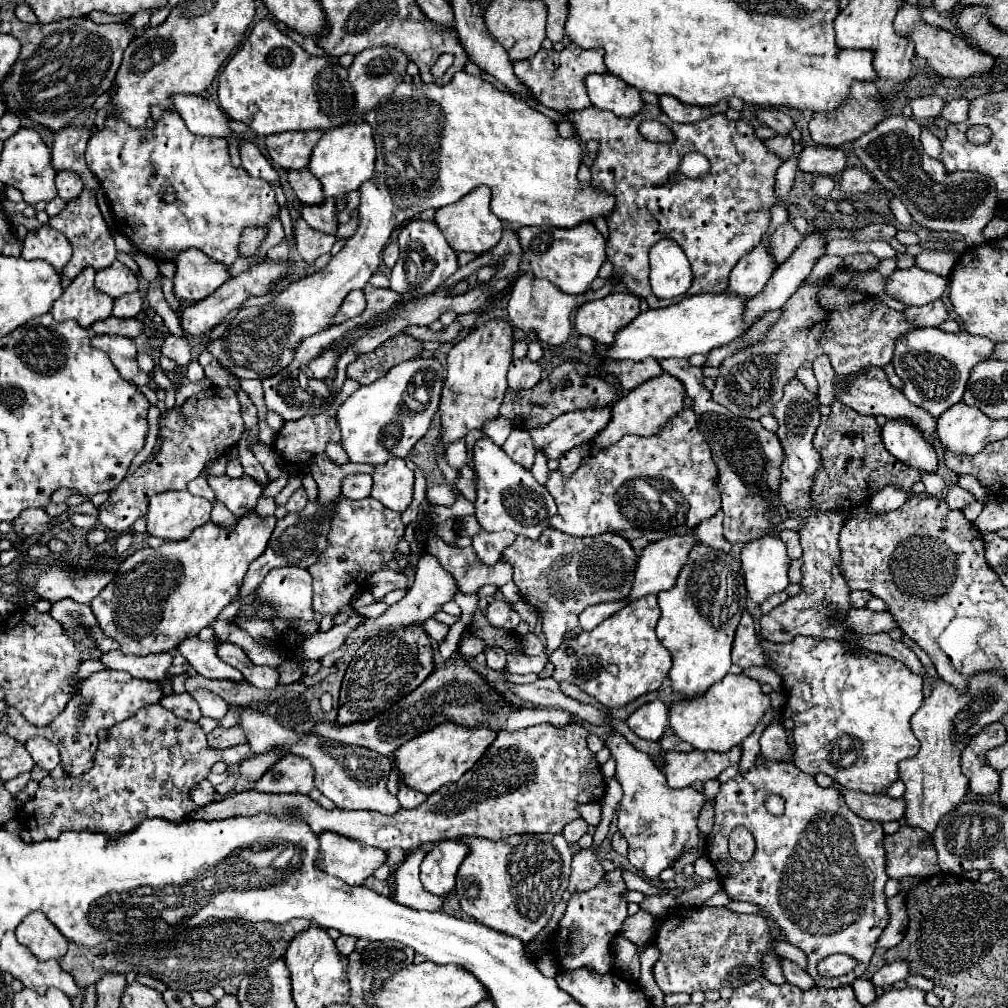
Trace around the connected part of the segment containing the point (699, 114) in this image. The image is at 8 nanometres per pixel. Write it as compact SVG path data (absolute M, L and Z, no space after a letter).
M660 96L660 108L662 112L674 120L674 122L698 122L698 120L704 120L712 114L724 114L728 110L728 102L720 102L712 108L696 108L696 106L688 106L688 104L682 104L680 100L672 98L672 96Z

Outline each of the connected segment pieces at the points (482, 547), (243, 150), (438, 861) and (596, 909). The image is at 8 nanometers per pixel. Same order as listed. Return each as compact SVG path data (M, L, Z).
M480 532L478 536L472 538L472 548L476 554L480 554L480 560L488 566L496 564L502 558L502 550L512 544L516 536L512 532L500 532L500 534L490 534L490 532Z
M240 142L240 156L242 156L242 168L250 176L262 178L270 186L278 186L280 184L278 172L270 166L270 162L262 156L262 152L252 142Z
M440 840L420 866L420 882L426 892L444 896L454 890L454 878L468 848L456 840Z
M620 870L608 872L604 880L586 892L572 894L568 900L566 914L560 920L558 936L556 936L556 950L558 950L558 964L566 970L574 968L592 968L600 974L608 974L612 970L612 954L610 942L621 932L624 920L628 917L628 902L622 898L626 890Z

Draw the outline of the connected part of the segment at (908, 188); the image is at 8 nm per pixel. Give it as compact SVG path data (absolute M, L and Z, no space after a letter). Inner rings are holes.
M890 116L874 130L854 140L852 150L876 180L904 202L912 220L922 228L962 234L968 246L980 246L986 242L982 230L996 214L996 186L988 176L974 172L948 172L940 160L928 156L922 150L920 124L916 120Z

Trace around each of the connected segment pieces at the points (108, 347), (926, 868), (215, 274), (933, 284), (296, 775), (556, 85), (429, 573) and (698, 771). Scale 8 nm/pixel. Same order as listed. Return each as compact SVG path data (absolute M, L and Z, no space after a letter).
M92 336L92 346L104 350L126 380L136 386L150 386L150 376L136 364L136 346L132 340L122 336Z
M902 826L894 836L884 836L886 850L886 874L890 878L902 880L910 876L932 876L938 874L936 850L930 842L922 844L926 834L920 828Z
M186 248L184 252L178 252L174 256L174 264L176 264L176 274L174 274L174 296L182 302L198 302L206 296L210 296L218 286L222 286L230 274L230 266L226 264L218 264L212 258L208 258L204 252L196 250L196 248Z
M918 266L908 270L896 270L886 284L886 294L894 300L904 302L906 306L924 306L932 300L940 300L948 280L944 276L924 272Z
M284 756L280 758L256 784L252 784L258 792L298 792L310 794L314 790L314 770L308 760L300 756Z
M568 44L564 50L540 50L532 60L518 60L514 64L516 76L532 90L532 94L538 98L540 104L558 110L558 112L578 112L590 106L584 80L588 74L606 74L604 68L604 50L592 48L592 50L580 50L576 44Z
M424 552L424 554L420 556L420 560L418 560L414 586L408 590L408 594L406 594L400 602L396 602L394 606L388 606L388 610L386 610L384 614L380 614L380 616L376 616L376 618L364 618L362 624L346 636L346 640L344 640L342 646L350 648L350 646L356 644L358 640L366 640L366 638L370 638L374 632L378 634L380 630L406 628L406 626L422 624L422 622L426 622L428 618L432 618L436 612L440 612L442 606L444 606L446 602L450 602L456 592L458 592L458 586L456 586L456 580L452 578L452 574L446 572L446 570L440 566L440 562L438 562L430 552Z
M736 746L724 754L692 750L692 752L676 752L662 750L658 754L660 768L666 776L666 784L670 788L686 788L694 782L716 780L722 770L740 762L742 748Z

